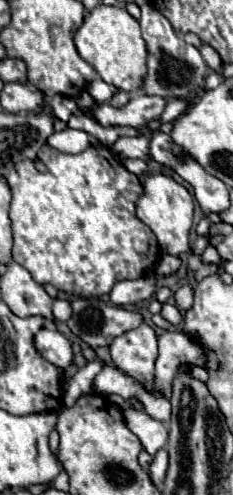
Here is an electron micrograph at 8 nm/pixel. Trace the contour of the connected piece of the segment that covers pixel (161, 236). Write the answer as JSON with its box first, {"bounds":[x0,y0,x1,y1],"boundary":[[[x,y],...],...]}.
{"bounds":[136,173,194,255],"boundary":[[[162,173],[146,175],[144,195],[136,201],[136,217],[154,231],[164,253],[182,255],[182,253],[190,251],[188,235],[190,235],[190,227],[192,227],[192,215],[194,215],[194,199],[180,183],[176,183],[174,179],[162,175]]]}

